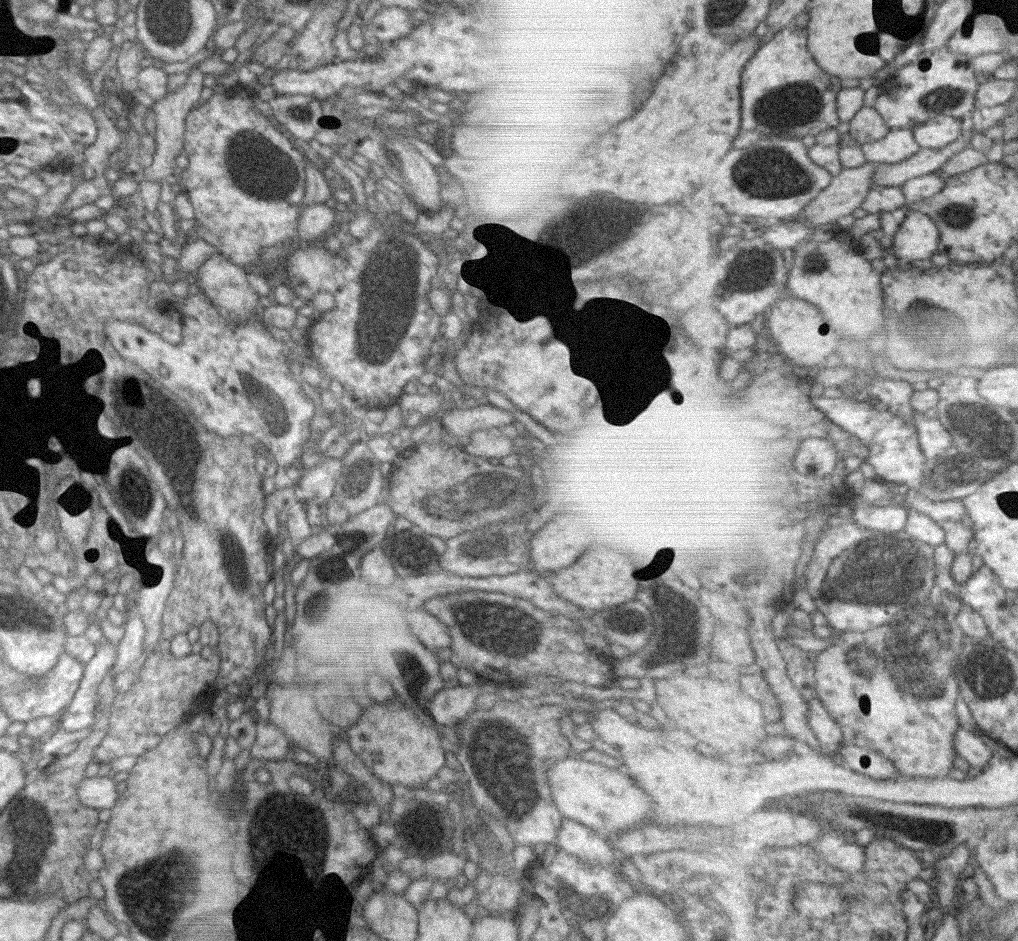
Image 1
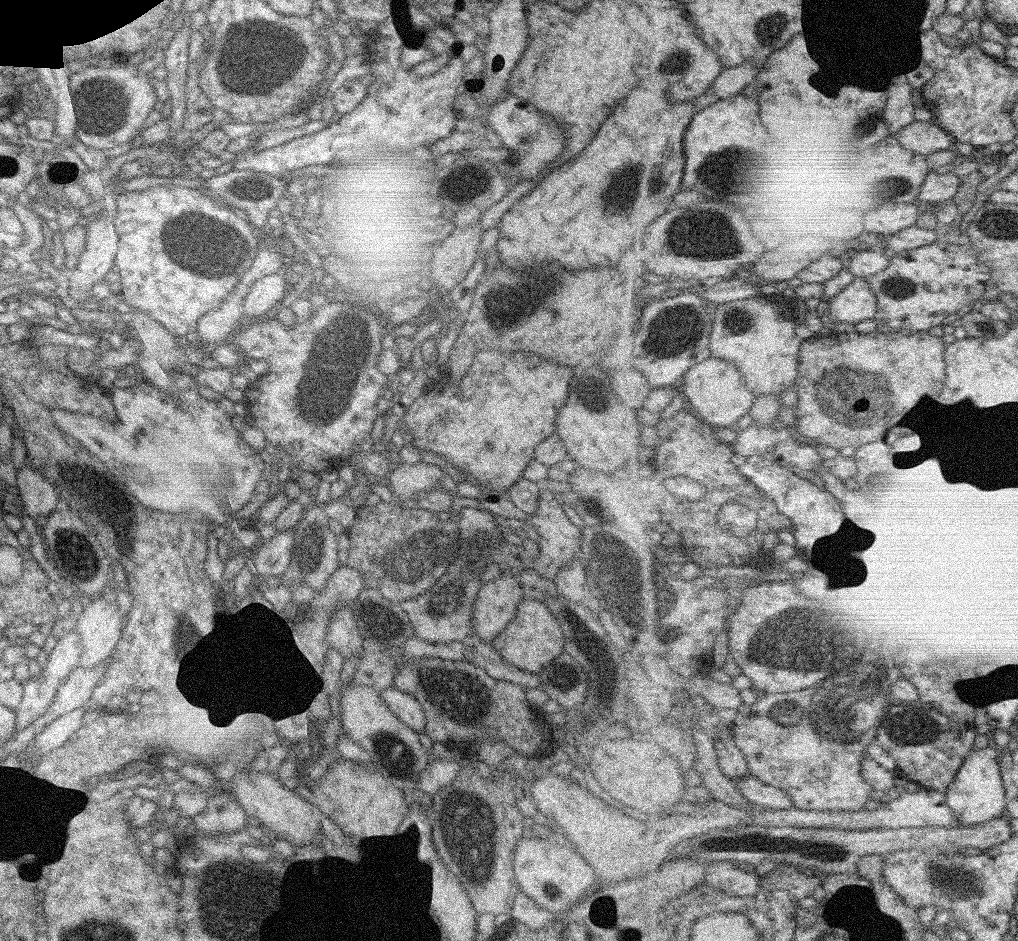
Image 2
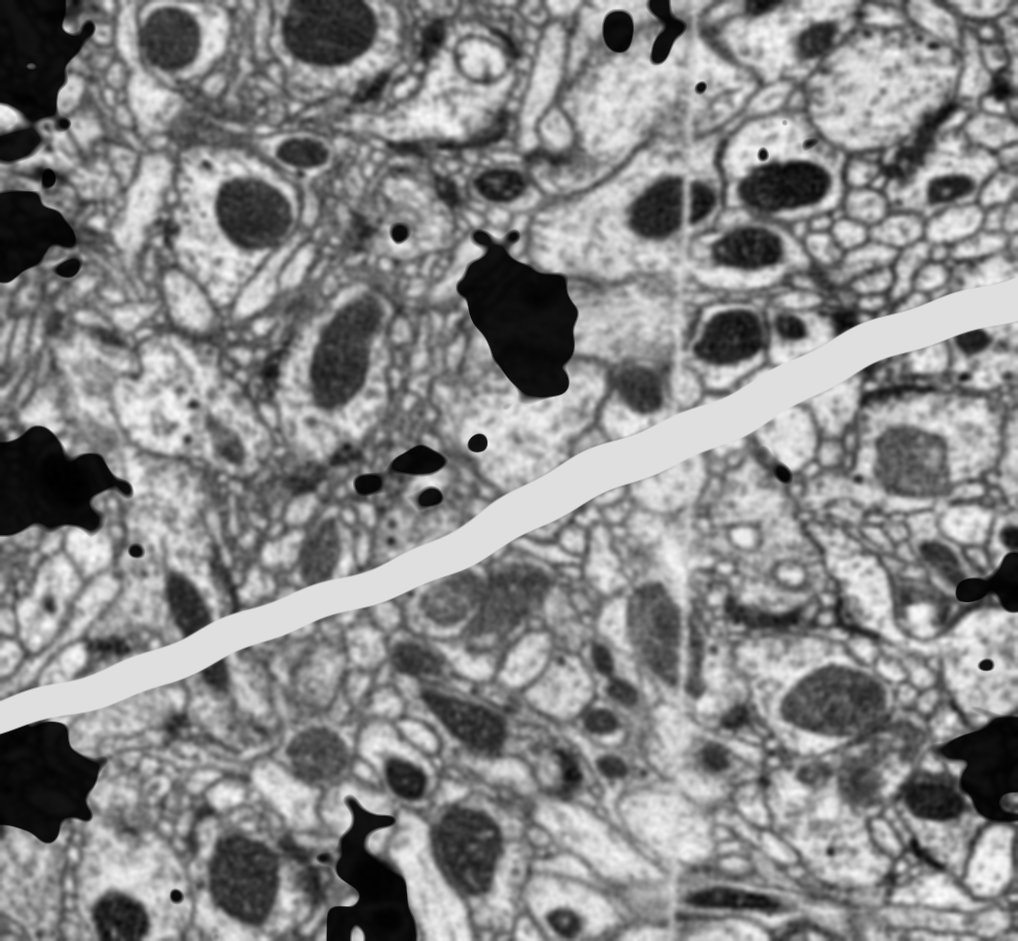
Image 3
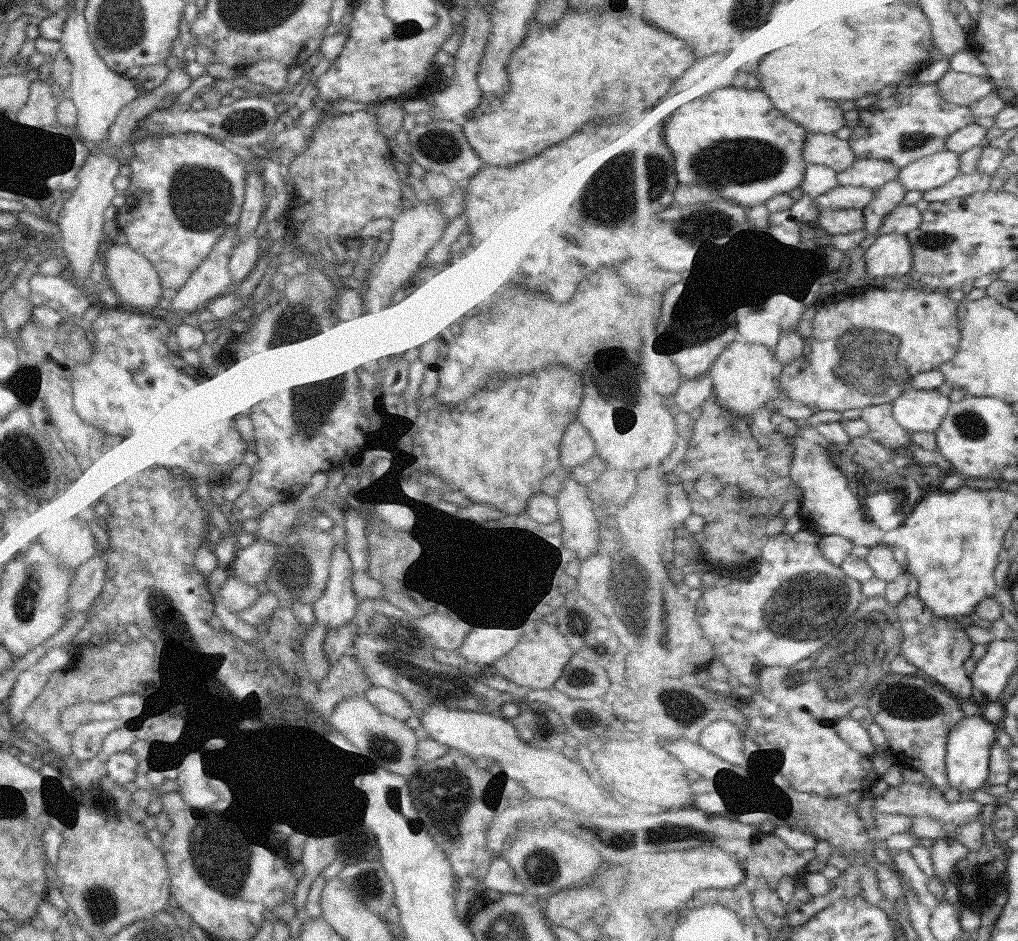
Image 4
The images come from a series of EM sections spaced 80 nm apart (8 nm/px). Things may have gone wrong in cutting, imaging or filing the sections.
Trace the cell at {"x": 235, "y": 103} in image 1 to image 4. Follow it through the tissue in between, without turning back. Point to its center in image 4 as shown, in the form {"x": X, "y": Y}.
{"x": 185, "y": 192}

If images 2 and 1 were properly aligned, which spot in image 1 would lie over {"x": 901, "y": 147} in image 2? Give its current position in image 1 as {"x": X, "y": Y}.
{"x": 951, "y": 50}

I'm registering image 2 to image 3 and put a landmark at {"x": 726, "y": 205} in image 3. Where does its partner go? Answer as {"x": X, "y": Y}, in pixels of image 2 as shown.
{"x": 682, "y": 190}

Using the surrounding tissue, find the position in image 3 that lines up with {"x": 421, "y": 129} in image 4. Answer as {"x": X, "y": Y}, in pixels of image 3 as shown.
{"x": 485, "y": 173}

